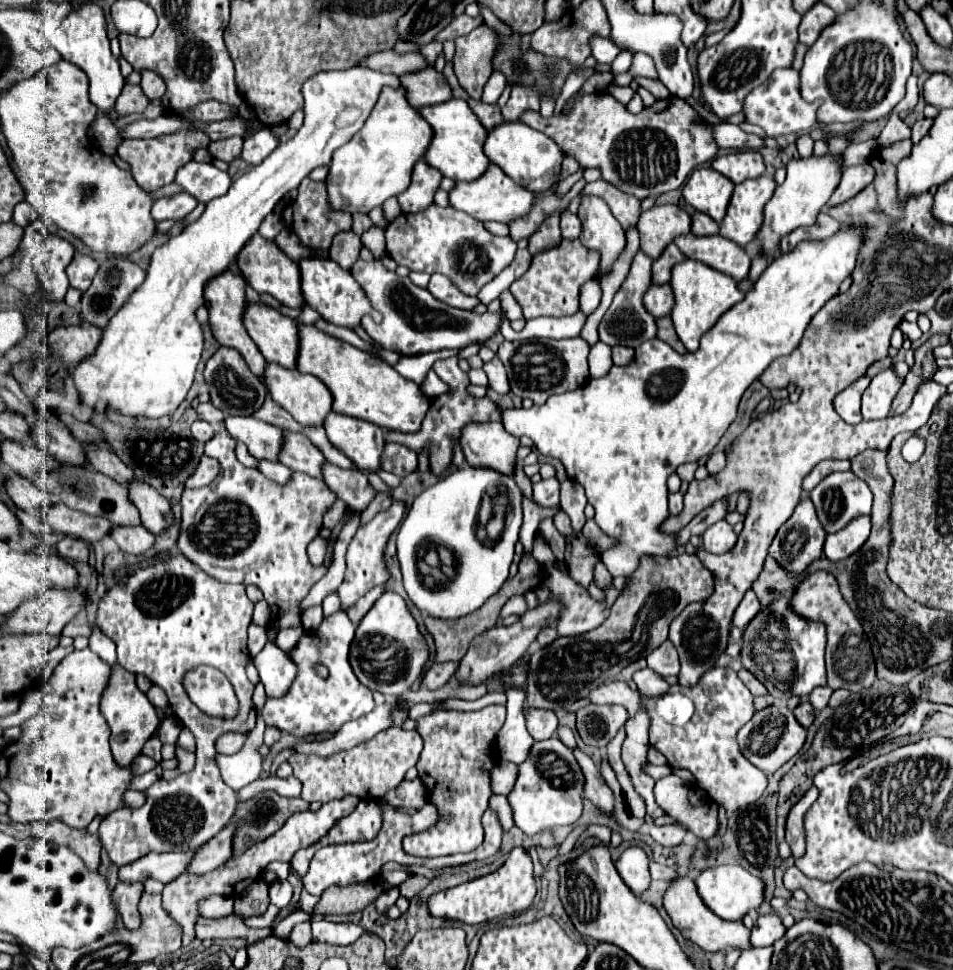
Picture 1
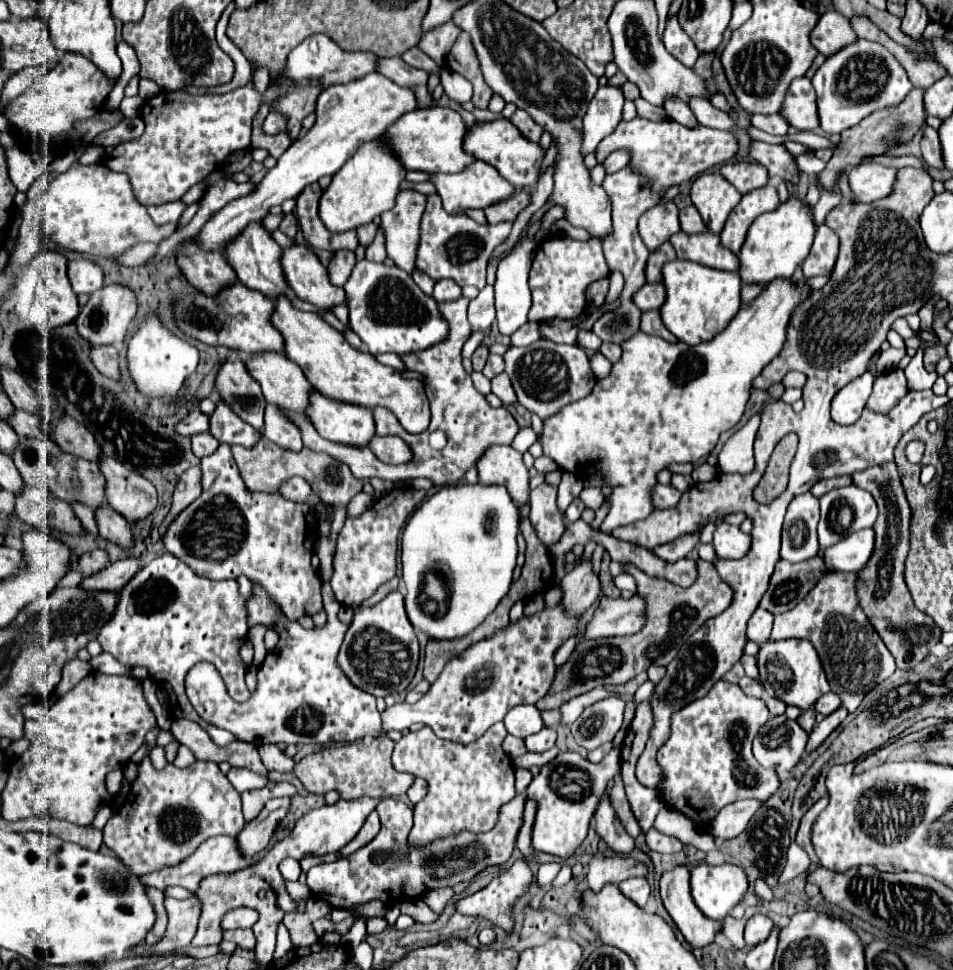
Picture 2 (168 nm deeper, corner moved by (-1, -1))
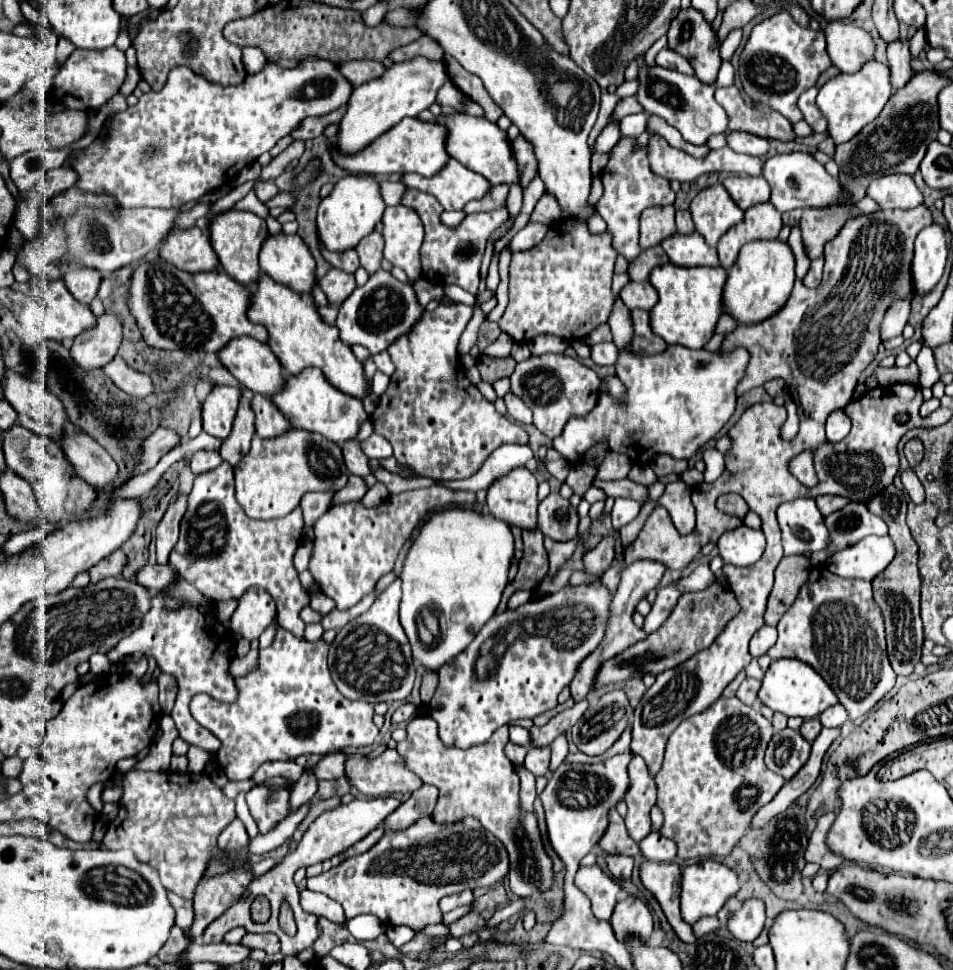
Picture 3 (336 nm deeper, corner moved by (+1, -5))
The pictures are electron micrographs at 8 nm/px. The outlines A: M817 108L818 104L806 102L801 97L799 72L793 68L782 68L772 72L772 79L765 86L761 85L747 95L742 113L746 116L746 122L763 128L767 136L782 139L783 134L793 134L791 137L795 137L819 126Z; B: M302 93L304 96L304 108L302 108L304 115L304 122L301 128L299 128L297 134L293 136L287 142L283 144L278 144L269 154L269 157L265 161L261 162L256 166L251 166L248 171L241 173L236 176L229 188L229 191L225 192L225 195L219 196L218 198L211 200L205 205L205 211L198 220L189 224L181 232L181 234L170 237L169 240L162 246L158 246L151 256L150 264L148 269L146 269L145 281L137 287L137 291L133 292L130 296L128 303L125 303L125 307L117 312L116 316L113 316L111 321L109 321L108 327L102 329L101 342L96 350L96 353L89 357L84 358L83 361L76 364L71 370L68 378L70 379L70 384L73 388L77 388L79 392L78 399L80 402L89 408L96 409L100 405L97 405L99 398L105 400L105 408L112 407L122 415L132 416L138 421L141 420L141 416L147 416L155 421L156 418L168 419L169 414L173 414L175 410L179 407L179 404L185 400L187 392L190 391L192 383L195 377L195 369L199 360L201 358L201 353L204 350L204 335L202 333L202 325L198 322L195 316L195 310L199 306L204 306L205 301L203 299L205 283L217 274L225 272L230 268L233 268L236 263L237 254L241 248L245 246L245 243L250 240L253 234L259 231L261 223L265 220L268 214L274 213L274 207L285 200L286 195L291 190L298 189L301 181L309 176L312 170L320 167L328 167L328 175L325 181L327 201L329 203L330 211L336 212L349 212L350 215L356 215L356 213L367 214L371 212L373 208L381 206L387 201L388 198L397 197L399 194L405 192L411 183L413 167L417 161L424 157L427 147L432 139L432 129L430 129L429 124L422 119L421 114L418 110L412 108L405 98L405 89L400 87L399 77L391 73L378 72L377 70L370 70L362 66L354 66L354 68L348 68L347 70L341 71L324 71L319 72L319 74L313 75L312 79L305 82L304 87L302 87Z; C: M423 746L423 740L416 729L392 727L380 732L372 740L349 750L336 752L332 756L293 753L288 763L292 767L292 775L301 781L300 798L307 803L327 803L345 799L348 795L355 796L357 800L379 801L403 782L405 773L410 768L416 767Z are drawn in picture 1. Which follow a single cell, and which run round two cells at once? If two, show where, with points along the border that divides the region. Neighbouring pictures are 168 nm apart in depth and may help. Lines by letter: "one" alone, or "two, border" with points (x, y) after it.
A: one
B: two, border (399, 87), (386, 86), (380, 92), (360, 128), (332, 154), (329, 166)
C: one

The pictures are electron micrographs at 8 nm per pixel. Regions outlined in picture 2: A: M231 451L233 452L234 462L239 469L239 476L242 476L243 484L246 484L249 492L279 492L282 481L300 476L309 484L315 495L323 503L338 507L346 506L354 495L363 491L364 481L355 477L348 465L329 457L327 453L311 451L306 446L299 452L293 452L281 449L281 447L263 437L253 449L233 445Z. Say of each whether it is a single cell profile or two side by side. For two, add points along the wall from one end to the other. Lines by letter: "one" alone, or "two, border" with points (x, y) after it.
A: one

